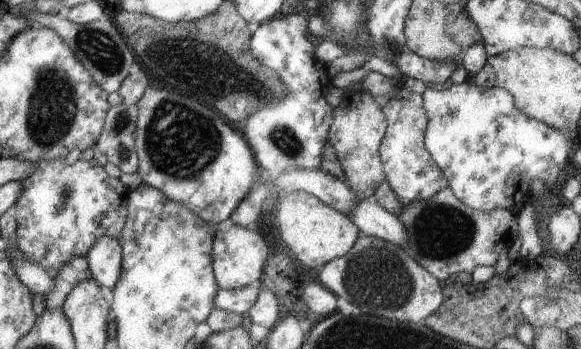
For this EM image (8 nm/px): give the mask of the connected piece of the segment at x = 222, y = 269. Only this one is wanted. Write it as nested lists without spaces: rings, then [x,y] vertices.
[[[228,221],[215,233],[214,273],[221,290],[238,289],[250,286],[262,275],[262,267],[268,257],[268,245],[260,233],[252,233],[248,228]]]

